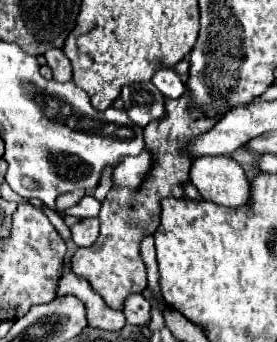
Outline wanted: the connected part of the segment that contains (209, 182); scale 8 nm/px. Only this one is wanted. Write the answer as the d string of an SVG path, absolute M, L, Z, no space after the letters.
M202 156L192 162L190 182L204 200L236 208L248 202L248 178L230 156Z

